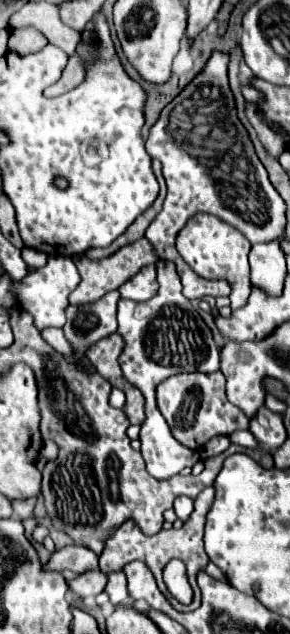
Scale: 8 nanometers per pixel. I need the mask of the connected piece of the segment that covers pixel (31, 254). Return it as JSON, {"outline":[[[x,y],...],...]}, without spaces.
{"outline":[[[25,248],[21,250],[23,254],[23,260],[31,266],[31,268],[41,268],[45,262],[47,262],[47,254],[45,252],[39,252],[35,248]]]}

